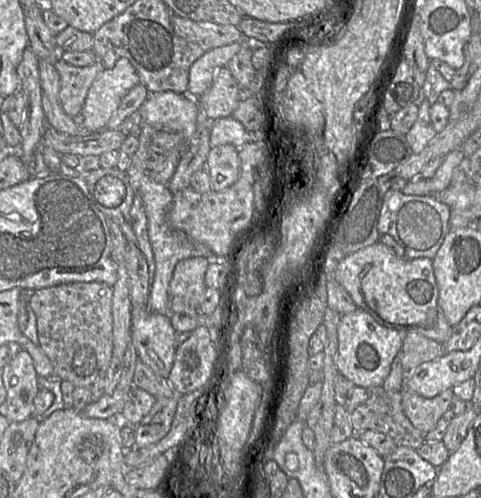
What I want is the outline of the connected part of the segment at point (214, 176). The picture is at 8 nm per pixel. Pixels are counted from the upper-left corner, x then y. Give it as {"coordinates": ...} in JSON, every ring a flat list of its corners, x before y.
{"coordinates":[[231,144,212,147,205,163,211,190,222,191,235,184,240,175,238,149]]}

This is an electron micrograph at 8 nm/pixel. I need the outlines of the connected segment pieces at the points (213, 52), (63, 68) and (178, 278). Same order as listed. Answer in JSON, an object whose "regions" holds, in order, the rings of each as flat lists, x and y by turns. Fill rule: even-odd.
{"regions":[[[242,42,217,47,206,51,189,69,188,94,193,98,202,96,212,85,217,70,240,51]],[[61,58,55,61,54,66,60,75,59,100,61,106,67,115,78,117,90,86,104,67,99,61,83,67,74,66]],[[190,257,177,263,169,284,169,296,181,298,189,307,199,309,206,289,205,274,209,260]]]}

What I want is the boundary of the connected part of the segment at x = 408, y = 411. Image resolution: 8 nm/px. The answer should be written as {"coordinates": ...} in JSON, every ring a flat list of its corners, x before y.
{"coordinates":[[403,380,402,408,412,425,426,434,435,428,442,415,451,408,454,397,452,388,432,398,423,397,406,386]]}

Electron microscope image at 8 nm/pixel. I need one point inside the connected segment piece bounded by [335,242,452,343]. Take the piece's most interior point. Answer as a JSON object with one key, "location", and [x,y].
{"location":[399,293]}

